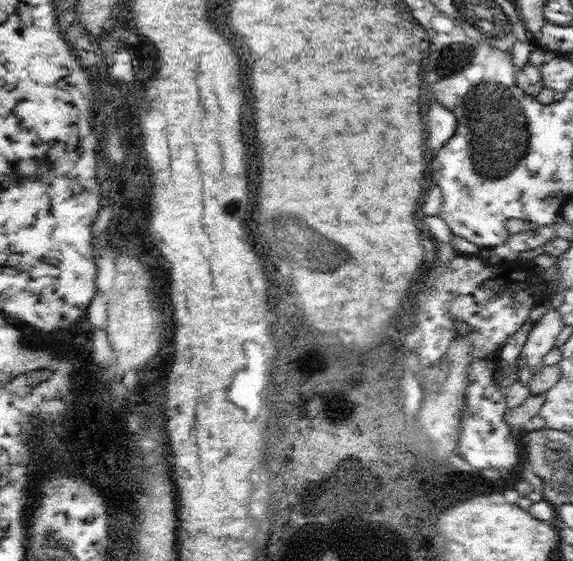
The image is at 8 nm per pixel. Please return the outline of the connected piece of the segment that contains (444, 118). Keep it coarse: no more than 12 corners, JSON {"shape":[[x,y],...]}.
{"shape":[[442,105],[426,111],[426,145],[438,151],[456,131],[456,117]]}

